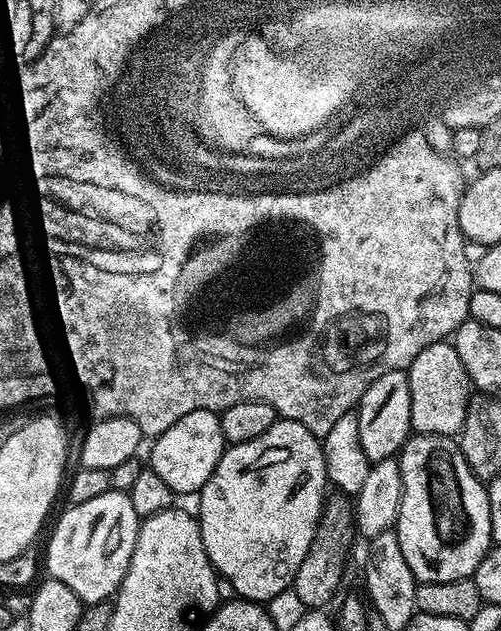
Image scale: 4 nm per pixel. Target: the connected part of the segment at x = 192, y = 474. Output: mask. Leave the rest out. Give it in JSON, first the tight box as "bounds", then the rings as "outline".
{"bounds":[149,410,228,496],"outline":[[[198,410],[181,416],[177,424],[165,428],[154,439],[151,446],[151,462],[149,468],[169,484],[169,488],[176,496],[183,494],[198,495],[203,485],[213,476],[213,468],[221,460],[225,447],[228,445],[221,432],[221,420],[214,410]]]}

